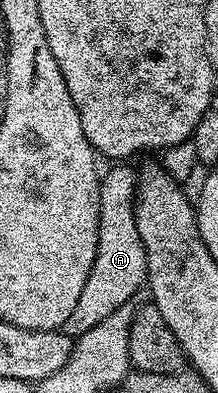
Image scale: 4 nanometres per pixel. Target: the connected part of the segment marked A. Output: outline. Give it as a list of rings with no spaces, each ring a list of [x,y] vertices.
[[[111,165],[112,168],[104,170],[100,177],[98,250],[74,313],[64,323],[63,331],[71,336],[79,336],[110,316],[122,304],[133,299],[147,281],[145,247],[142,246],[135,218],[138,174],[134,168],[132,170],[128,166],[130,165]]]

